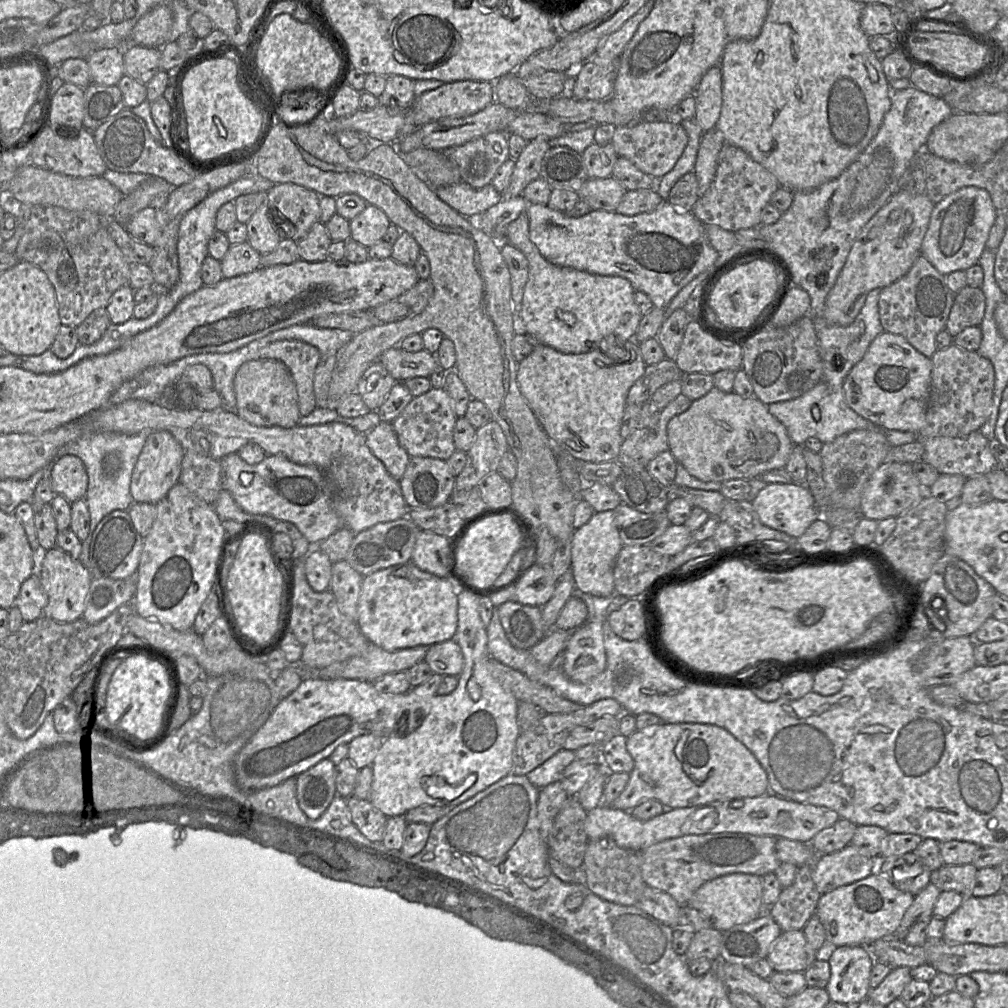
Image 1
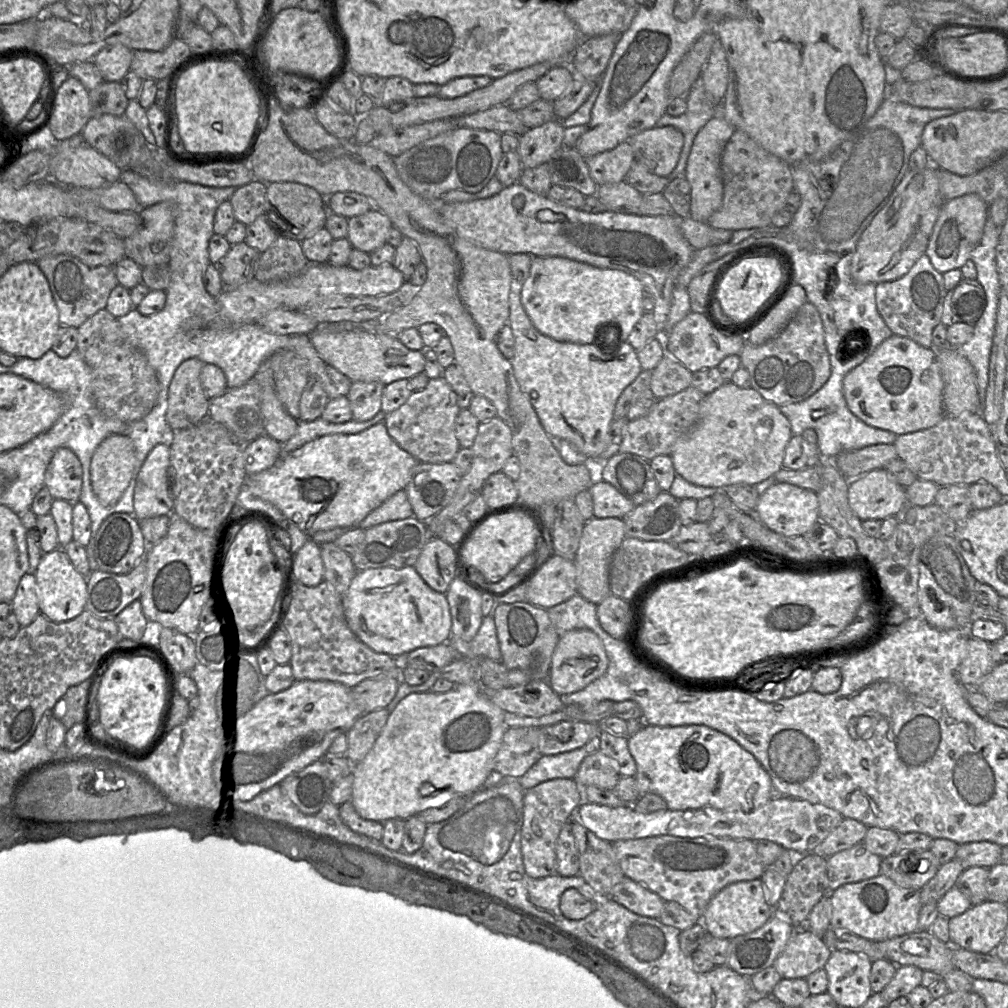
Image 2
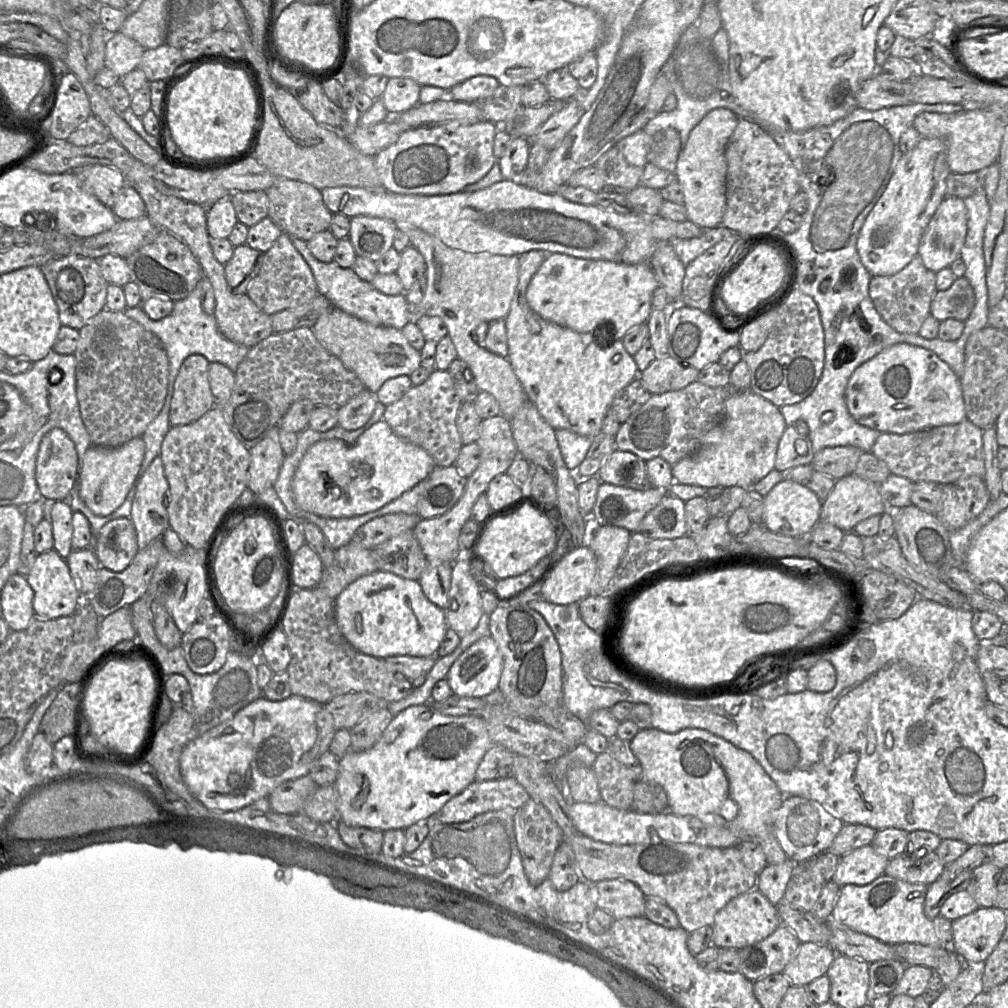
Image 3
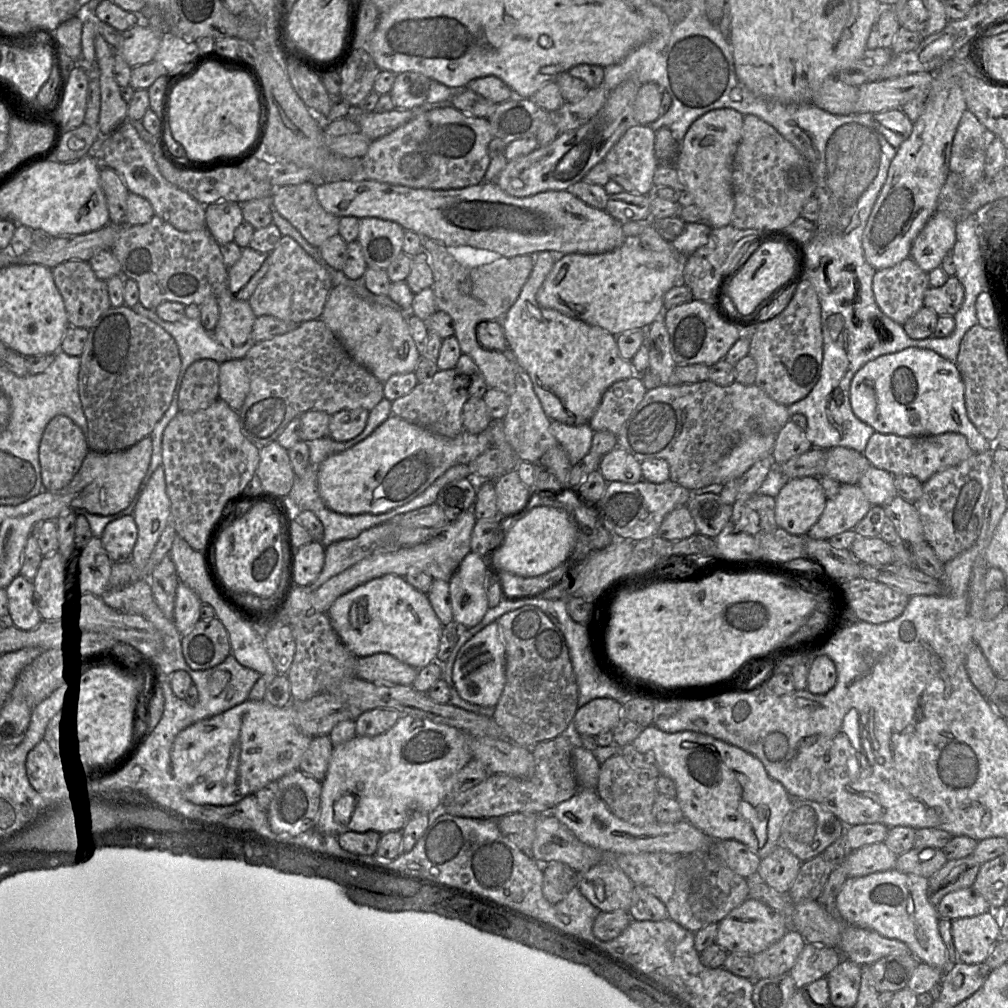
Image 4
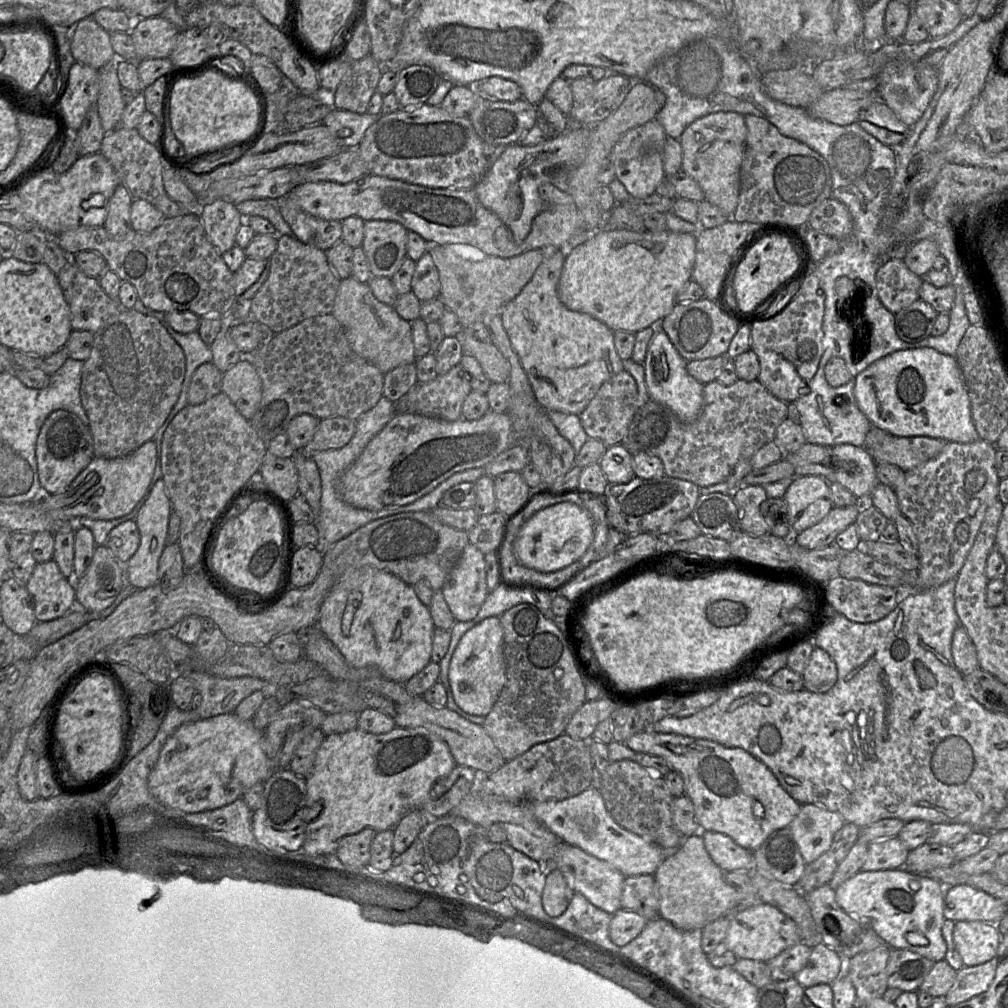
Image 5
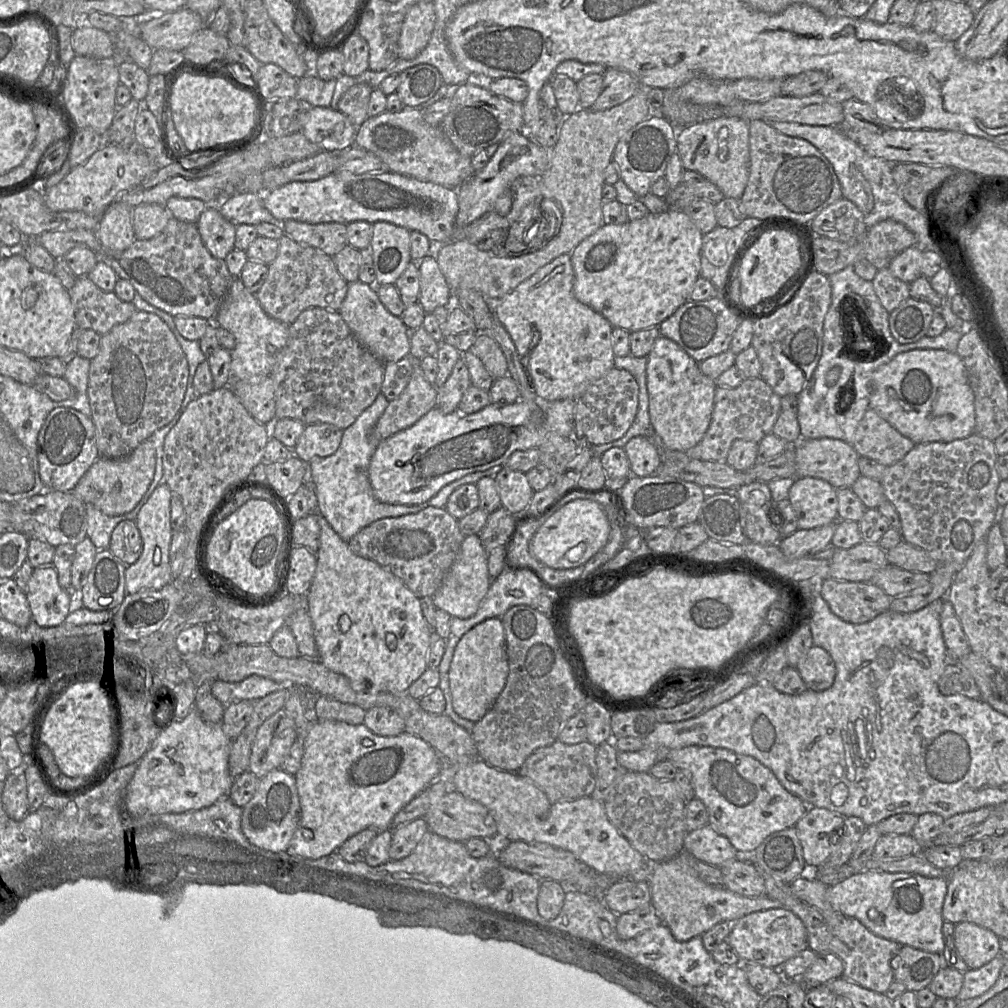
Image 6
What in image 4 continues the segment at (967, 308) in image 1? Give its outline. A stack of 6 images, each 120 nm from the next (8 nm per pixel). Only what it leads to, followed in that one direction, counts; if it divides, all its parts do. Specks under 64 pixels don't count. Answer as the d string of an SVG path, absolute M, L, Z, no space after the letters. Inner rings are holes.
M956 276L938 288L929 287L924 296L924 306L931 308L939 316L954 316L962 306L965 290Z

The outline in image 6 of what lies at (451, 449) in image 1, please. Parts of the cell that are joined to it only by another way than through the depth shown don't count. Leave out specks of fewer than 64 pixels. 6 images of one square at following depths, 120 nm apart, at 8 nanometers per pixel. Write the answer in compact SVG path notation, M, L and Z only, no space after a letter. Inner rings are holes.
M461 354L444 385L437 388L435 408L445 414L456 411L463 394L470 385L469 371Z

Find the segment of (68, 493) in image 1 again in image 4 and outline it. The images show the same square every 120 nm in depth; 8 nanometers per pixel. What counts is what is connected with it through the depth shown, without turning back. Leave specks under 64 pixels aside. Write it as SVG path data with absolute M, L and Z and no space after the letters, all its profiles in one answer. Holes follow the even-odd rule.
M63 415L52 418L45 427L39 445L42 491L54 492L67 486L80 469L89 450L85 434L70 418Z

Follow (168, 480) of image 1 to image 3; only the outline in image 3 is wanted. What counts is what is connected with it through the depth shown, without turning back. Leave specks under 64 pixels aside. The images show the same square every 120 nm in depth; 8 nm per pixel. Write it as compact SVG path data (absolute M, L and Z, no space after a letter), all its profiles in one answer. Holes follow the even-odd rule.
M161 456L153 459L140 482L132 502L131 520L139 550L144 549L169 528L167 512L168 481Z

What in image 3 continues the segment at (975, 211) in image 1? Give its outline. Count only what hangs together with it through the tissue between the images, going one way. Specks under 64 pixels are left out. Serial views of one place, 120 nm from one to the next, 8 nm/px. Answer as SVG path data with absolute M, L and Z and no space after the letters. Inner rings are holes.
M945 197L921 237L917 255L927 269L937 273L960 258L966 235L967 209L964 200Z

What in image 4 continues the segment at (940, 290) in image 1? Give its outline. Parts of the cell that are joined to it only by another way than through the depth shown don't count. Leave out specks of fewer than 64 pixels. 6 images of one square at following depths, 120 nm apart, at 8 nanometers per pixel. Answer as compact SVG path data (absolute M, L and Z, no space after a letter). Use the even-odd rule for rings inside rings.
M909 257L892 267L876 271L872 282L877 305L886 316L900 325L924 306L925 292L929 287L928 273Z

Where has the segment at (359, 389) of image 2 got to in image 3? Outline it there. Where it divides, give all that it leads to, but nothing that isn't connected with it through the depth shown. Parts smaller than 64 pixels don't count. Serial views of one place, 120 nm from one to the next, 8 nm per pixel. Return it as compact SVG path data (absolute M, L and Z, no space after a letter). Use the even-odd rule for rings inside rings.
M364 389L338 408L337 426L348 431L361 428L371 418L377 402L376 393Z

